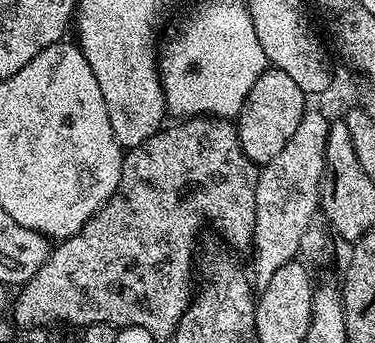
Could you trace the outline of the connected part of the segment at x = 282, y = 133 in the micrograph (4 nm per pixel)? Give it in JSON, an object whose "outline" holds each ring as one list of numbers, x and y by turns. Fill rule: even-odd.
{"outline":[[270,66,251,85,251,93,247,93,247,101,243,105,241,114,235,120,237,136,243,145,243,153,251,157,251,161,258,165,264,165,275,161,283,149,287,149,287,141,299,129,299,121,307,113,307,97,299,85,287,73,283,73,278,67]]}

